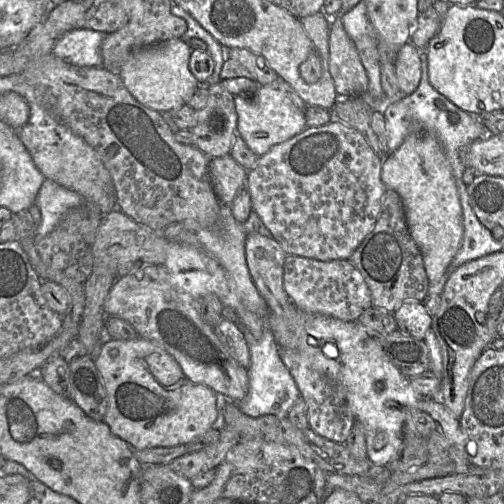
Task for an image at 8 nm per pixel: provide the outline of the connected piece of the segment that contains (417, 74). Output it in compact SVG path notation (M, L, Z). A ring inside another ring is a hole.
M410 41L405 43L396 55L395 74L404 96L417 89L421 79L420 50Z

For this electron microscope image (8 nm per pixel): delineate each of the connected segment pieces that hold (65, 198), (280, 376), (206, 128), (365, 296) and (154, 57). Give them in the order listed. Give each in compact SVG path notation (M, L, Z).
M44 180L35 200L35 204L41 212L37 242L55 229L68 210L88 203L77 192L67 189L53 180Z
M266 325L260 338L255 338L248 331L243 331L243 333L250 347L251 363L247 370L249 392L237 403L239 409L252 418L264 415L287 417L291 407L300 397L300 392L293 376L279 355L279 347L272 331Z
M219 83L207 86L206 106L196 110L196 124L190 129L195 147L209 159L230 155L237 135L237 113L235 96Z
M287 255L283 284L293 304L299 310L309 314L355 322L363 312L372 307L371 293L364 277L348 260L320 261Z
M182 39L138 48L120 69L120 78L138 102L158 112L171 112L186 105L200 85L189 69L191 52L191 46Z

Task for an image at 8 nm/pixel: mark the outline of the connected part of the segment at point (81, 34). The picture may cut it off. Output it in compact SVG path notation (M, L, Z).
M73 29L54 45L53 54L75 66L102 67L101 44L107 34L91 29Z

